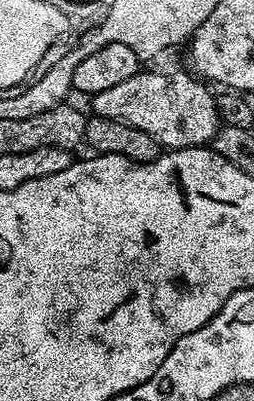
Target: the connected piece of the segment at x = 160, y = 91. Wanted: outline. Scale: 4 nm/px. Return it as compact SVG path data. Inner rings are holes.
M143 69L136 76L108 88L108 92L93 95L93 113L100 118L120 120L148 132L159 147L185 150L187 146L206 146L213 143L220 129L215 95L209 94L207 83L193 73L165 74L162 70Z

